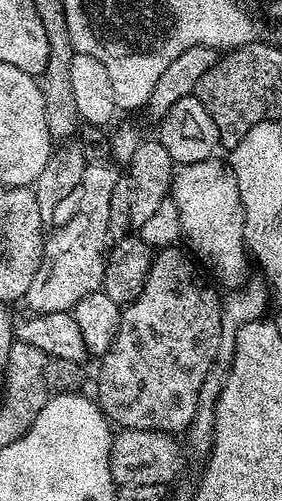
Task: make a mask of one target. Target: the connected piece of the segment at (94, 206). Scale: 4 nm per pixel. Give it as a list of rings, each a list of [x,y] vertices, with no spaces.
[[[97,162],[86,165],[83,180],[75,184],[75,192],[63,200],[59,214],[65,217],[53,231],[45,234],[45,246],[41,250],[41,263],[31,279],[23,302],[32,313],[72,311],[83,296],[102,289],[107,269],[102,266],[100,248],[102,233],[105,231],[107,212],[111,212],[111,192],[119,185],[117,170]]]

